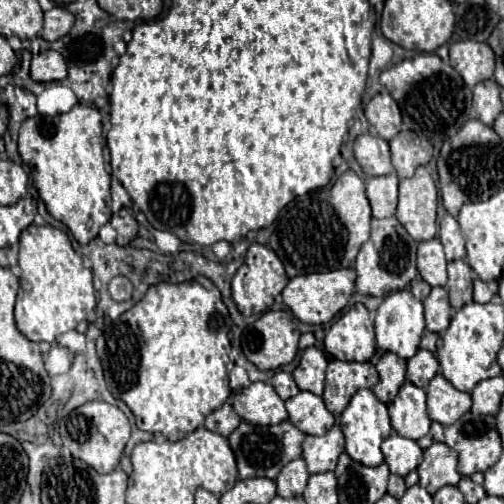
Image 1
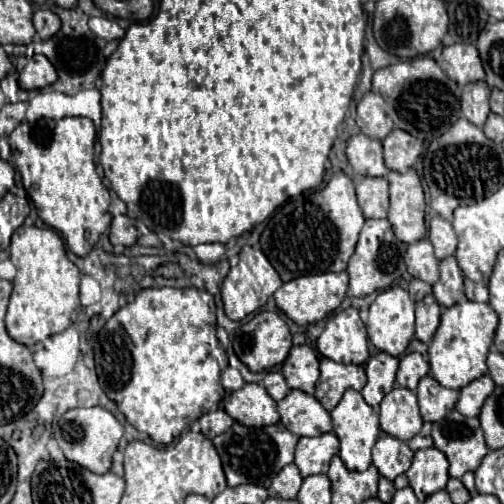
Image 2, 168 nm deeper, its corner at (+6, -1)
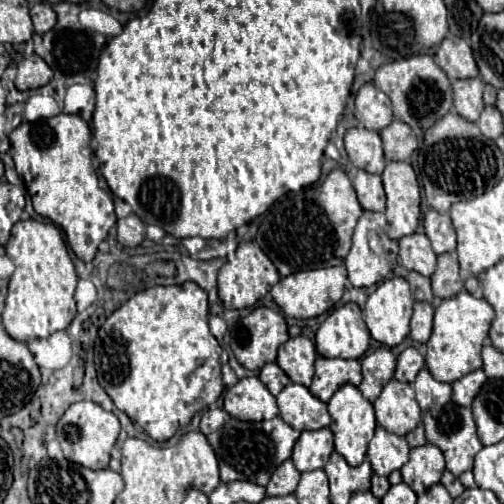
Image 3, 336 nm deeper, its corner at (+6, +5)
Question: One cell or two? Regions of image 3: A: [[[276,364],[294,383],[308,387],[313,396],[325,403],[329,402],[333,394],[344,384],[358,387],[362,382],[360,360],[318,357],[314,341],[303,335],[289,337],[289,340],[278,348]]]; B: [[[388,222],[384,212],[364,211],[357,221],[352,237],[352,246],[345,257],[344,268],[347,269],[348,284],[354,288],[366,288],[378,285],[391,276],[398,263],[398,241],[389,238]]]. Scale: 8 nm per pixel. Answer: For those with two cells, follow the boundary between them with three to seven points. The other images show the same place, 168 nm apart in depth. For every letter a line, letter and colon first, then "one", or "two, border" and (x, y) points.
A: two, border (317, 356), (313, 365), (312, 380), (307, 386)
B: one

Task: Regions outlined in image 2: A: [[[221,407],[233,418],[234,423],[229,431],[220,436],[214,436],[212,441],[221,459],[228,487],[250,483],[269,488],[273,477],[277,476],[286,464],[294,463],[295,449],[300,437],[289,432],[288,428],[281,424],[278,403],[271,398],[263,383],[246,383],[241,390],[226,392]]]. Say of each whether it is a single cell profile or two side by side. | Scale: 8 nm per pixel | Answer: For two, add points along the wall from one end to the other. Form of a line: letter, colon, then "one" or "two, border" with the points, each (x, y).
A: two, border (234, 421), (253, 427), (260, 427), (279, 421)

